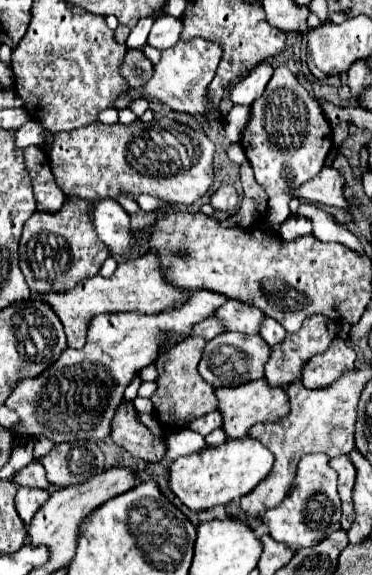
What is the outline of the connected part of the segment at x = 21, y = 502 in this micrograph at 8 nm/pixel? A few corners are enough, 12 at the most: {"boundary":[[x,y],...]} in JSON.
{"boundary":[[18,487],[16,511],[28,525],[50,497],[46,489]]}

